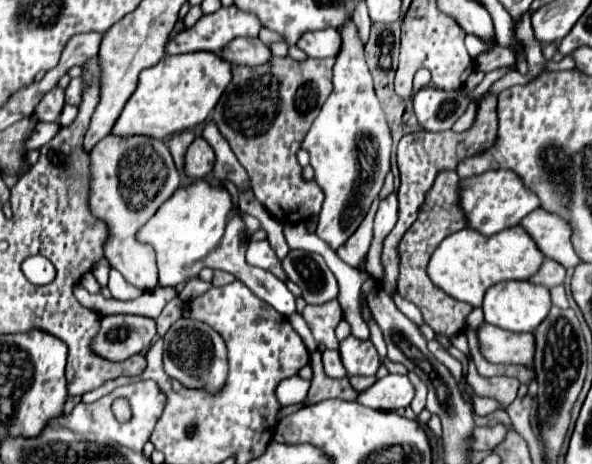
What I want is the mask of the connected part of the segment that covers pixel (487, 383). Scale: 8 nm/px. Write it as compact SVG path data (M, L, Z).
M470 360L468 364L468 376L466 376L468 384L472 386L472 390L478 396L490 396L500 400L504 406L510 404L516 398L516 392L520 388L520 382L516 378L508 378L508 376L496 376L496 378L482 378L476 372L474 362Z

